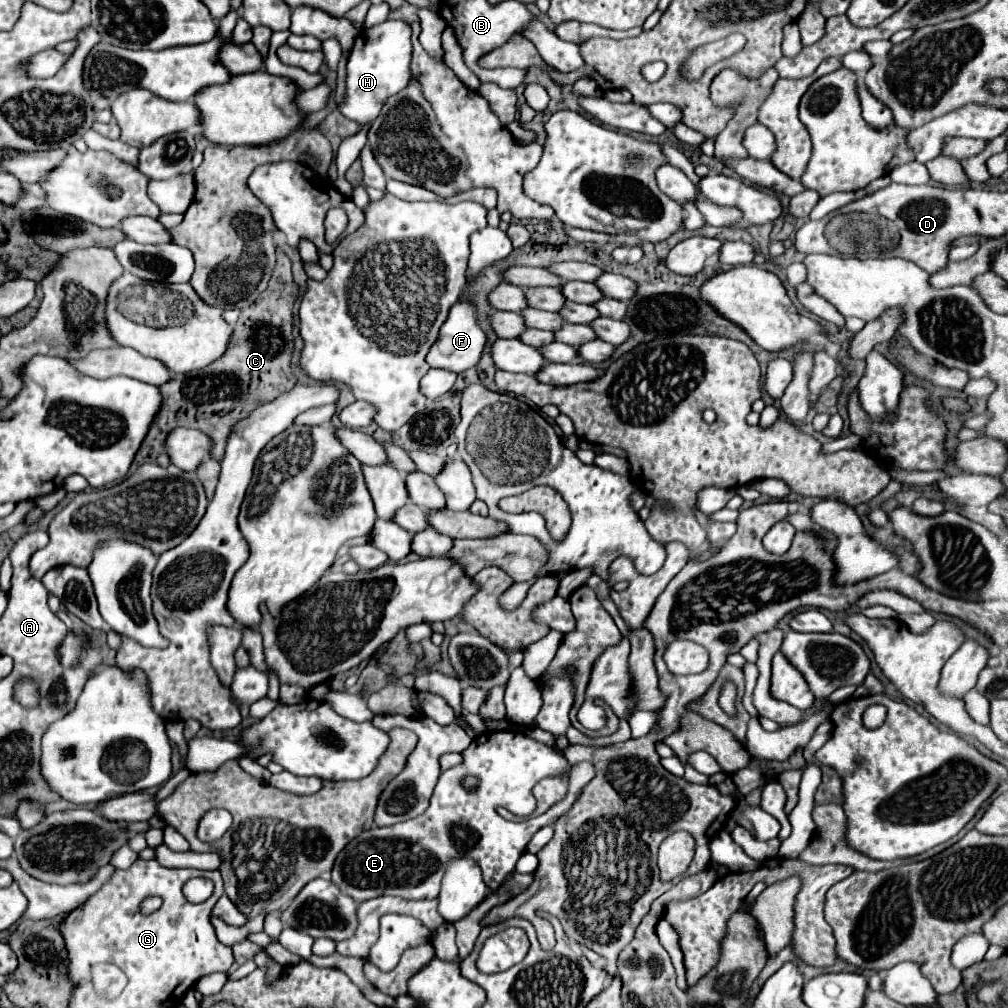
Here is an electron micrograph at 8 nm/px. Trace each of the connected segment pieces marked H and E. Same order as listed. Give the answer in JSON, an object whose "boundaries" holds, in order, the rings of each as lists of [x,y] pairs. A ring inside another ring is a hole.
{"boundaries":[[[[385,20],[373,28],[361,28],[357,34],[357,44],[347,62],[347,76],[345,76],[345,94],[341,104],[337,106],[339,112],[365,126],[381,112],[385,100],[399,90],[403,90],[411,78],[409,72],[411,60],[411,26],[403,20]]],[[[485,730],[479,736],[473,738],[473,742],[469,744],[469,748],[465,748],[461,752],[463,762],[441,772],[439,782],[435,786],[435,792],[431,796],[431,804],[429,808],[407,822],[399,822],[393,826],[371,826],[369,830],[363,830],[357,838],[353,838],[337,856],[335,866],[331,870],[331,882],[337,884],[337,888],[341,892],[345,892],[347,896],[351,896],[355,902],[361,900],[369,900],[369,898],[377,898],[377,896],[403,896],[407,900],[423,900],[423,898],[437,898],[439,896],[439,888],[441,888],[441,874],[445,870],[445,864],[451,856],[467,856],[471,860],[475,860],[483,872],[483,880],[487,884],[489,890],[499,888],[499,884],[503,882],[503,878],[515,870],[515,864],[519,860],[519,856],[525,852],[531,836],[547,826],[553,824],[555,818],[559,818],[561,814],[565,814],[571,804],[577,800],[581,788],[595,776],[595,770],[589,762],[581,762],[571,766],[563,756],[559,756],[555,752],[555,748],[523,734],[523,732],[511,732],[511,730]],[[555,774],[567,774],[569,778],[569,788],[567,788],[567,796],[553,804],[545,814],[523,820],[523,822],[507,822],[505,818],[501,818],[497,814],[497,806],[501,806],[501,794],[507,794],[507,784],[537,784],[543,778],[555,776]],[[469,776],[477,776],[477,786],[473,788],[465,788],[463,780]]]]}

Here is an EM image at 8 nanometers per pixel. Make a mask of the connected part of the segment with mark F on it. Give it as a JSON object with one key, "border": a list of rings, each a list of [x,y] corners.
{"border":[[[465,296],[459,298],[457,304],[453,304],[445,324],[441,326],[441,332],[439,332],[439,338],[437,342],[429,348],[425,360],[431,368],[443,368],[443,370],[449,370],[449,372],[455,372],[455,374],[461,374],[465,370],[469,370],[471,366],[475,366],[479,362],[479,356],[485,348],[485,332],[477,326],[477,320],[475,320],[475,308],[469,304],[469,300]]]}

